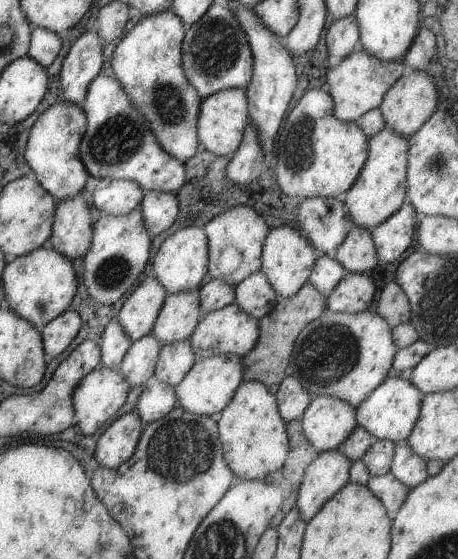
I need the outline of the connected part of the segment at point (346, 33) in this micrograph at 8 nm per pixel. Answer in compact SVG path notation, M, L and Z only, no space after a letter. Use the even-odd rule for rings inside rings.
M354 16L334 20L326 28L325 40L328 54L341 60L359 48L359 30Z

